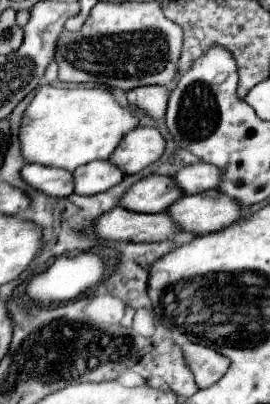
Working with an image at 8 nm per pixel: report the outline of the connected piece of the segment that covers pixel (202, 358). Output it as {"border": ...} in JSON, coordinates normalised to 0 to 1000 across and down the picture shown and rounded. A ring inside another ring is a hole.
{"border":[[[689,851],[674,861],[681,861],[689,896],[719,921],[733,960],[770,960],[793,946],[807,946],[852,906],[852,891],[785,861],[741,851]]]}

